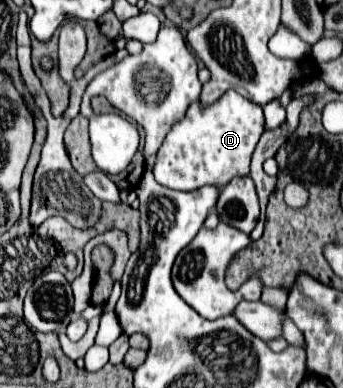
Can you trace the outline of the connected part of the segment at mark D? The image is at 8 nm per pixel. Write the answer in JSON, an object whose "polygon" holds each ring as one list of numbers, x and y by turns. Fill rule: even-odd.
{"polygon":[[225,91,213,105,201,105,201,101,193,101,187,107,187,113,181,121,177,121,171,131,167,133,163,145,157,151,155,165,153,165,153,175,157,183,163,187,171,187,177,191,195,191,203,185,227,185,229,179,233,177,245,177,249,175,249,163,251,155,257,147,257,141,263,133,263,111,259,105,251,103,249,99,241,97,235,91]]}

